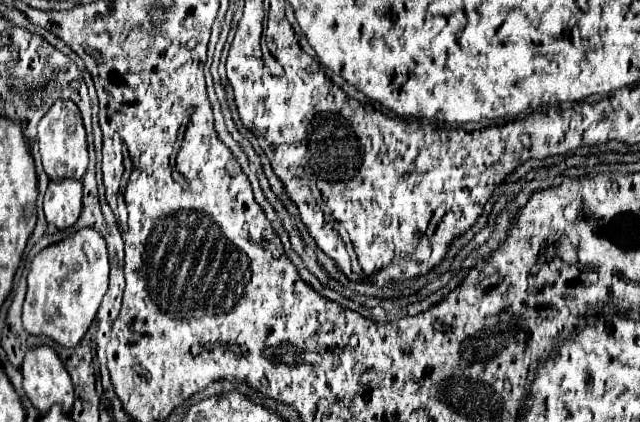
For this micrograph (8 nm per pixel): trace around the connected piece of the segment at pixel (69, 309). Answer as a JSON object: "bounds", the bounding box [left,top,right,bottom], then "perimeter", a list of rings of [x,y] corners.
{"bounds":[23,229,107,347],"perimeter":[[[81,229],[75,235],[49,245],[33,259],[27,275],[23,327],[31,335],[47,335],[63,347],[75,347],[95,319],[107,291],[107,279],[107,247],[105,239],[95,229]]]}

